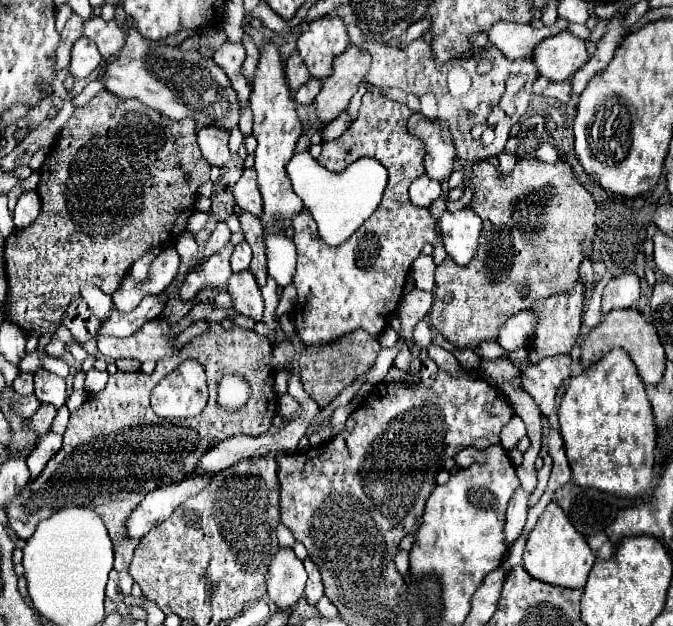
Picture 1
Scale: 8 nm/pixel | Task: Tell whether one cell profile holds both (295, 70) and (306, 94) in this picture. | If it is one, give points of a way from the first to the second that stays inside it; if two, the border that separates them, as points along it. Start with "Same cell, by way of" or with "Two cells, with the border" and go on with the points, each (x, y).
Two cells, with the border (292, 94), (295, 94), (311, 77)

